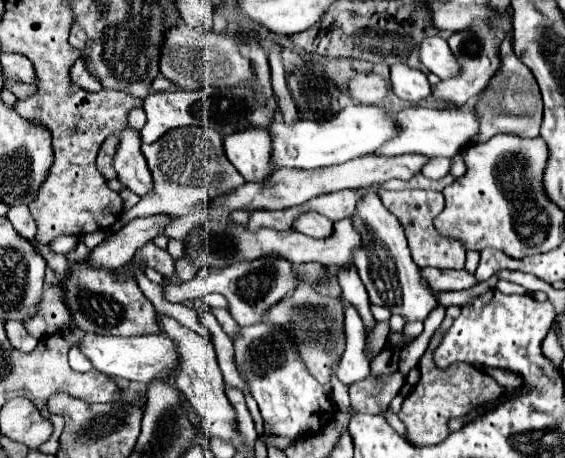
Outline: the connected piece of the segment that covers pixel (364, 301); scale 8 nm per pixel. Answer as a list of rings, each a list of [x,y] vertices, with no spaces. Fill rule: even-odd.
[[[354,266],[350,268],[340,268],[338,270],[338,280],[340,280],[340,286],[342,286],[342,296],[352,302],[352,306],[358,310],[358,314],[362,316],[364,320],[364,326],[368,328],[374,328],[376,320],[372,318],[370,314],[370,302],[368,302],[368,296],[366,296],[366,290],[362,288],[362,282],[360,282],[360,276],[356,272]]]

